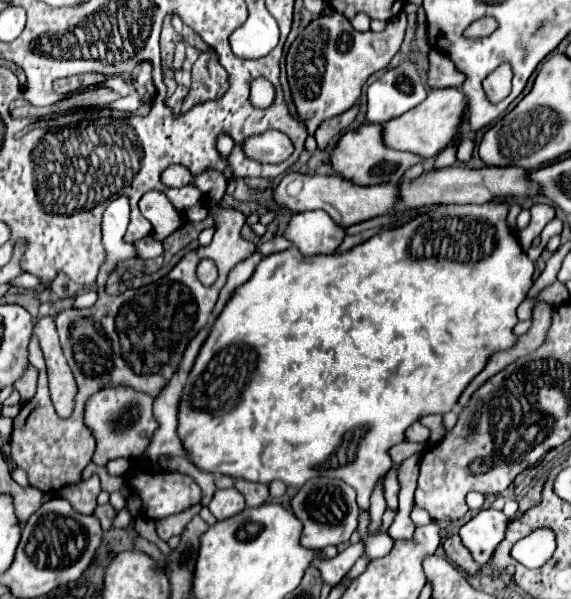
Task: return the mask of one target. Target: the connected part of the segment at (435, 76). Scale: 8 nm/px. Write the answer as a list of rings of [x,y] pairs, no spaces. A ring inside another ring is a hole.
[[[430,50],[428,54],[430,60],[430,68],[428,68],[428,88],[460,88],[464,82],[464,74],[460,74],[456,70],[456,66],[450,62],[450,58],[446,58],[446,54],[442,56],[442,52],[438,50]]]

